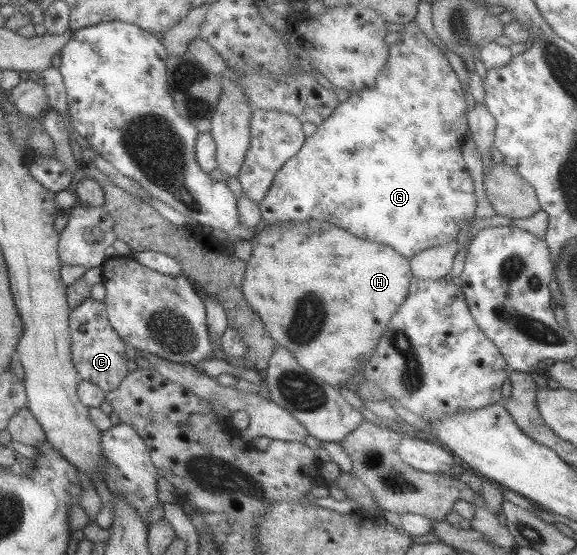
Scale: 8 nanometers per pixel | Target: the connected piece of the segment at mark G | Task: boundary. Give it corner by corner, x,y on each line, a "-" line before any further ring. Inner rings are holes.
414,21
404,23
403,29
397,31
396,34
398,34
398,41
394,45
388,45
388,53
386,53
388,59
376,77
375,87
357,91
357,93
351,94
344,103
340,103
325,121
316,125
316,132
306,137
296,156
286,159
282,163
282,167
276,171
270,189
257,203
265,226
278,223
294,223
296,225
306,221
324,221
344,228
360,239
390,246
398,254
410,259
428,247
446,244
446,242
456,239
462,222
468,218
474,218
476,209
474,187
460,152
460,147
466,139
467,118
464,115
466,113
464,93
460,88
457,76
440,49
426,38

